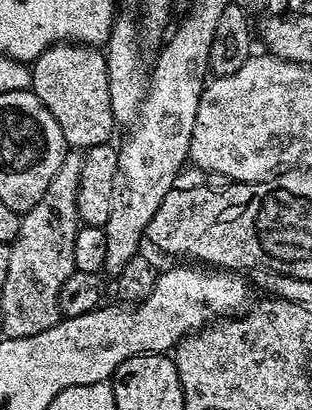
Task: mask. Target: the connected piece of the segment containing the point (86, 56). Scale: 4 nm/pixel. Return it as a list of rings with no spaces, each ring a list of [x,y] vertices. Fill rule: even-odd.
[[[56,43],[53,47],[48,47],[31,64],[31,90],[39,97],[39,101],[43,101],[47,113],[51,113],[55,121],[59,121],[59,129],[63,129],[63,137],[70,148],[88,149],[95,145],[103,145],[114,138],[111,85],[104,50],[83,43]]]

